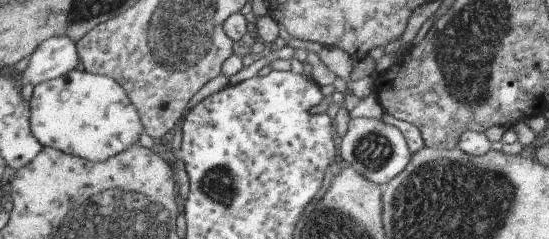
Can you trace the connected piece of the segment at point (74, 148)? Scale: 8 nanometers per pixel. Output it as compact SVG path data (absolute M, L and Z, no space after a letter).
M72 70L40 82L30 98L31 132L42 147L51 147L92 162L104 162L139 143L143 133L139 116L124 90L109 77Z

